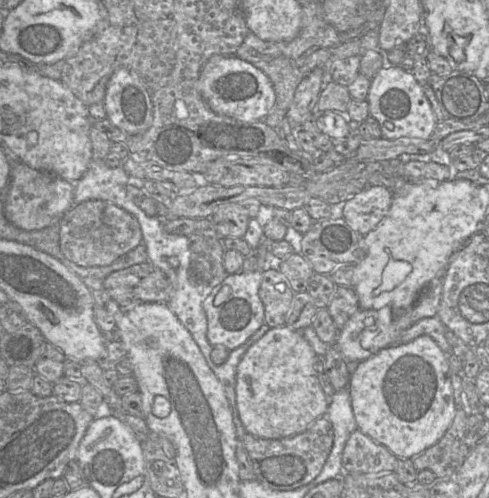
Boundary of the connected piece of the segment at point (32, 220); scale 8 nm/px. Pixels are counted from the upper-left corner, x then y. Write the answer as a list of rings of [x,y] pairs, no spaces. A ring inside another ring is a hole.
[[[16,161],[10,174],[9,189],[4,201],[5,215],[17,227],[40,230],[63,216],[74,205],[74,183],[54,174],[40,171]]]

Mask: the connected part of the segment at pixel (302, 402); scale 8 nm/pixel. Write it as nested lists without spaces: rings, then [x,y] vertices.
[[[287,326],[270,328],[242,356],[236,372],[236,404],[247,433],[264,439],[283,439],[304,432],[318,418],[326,416],[329,400],[314,368],[316,353],[301,331]]]

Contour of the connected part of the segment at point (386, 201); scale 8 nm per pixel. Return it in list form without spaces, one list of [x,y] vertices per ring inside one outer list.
[[[369,185],[343,205],[343,219],[348,226],[360,236],[365,236],[374,230],[387,215],[393,200],[392,192],[384,186]]]

